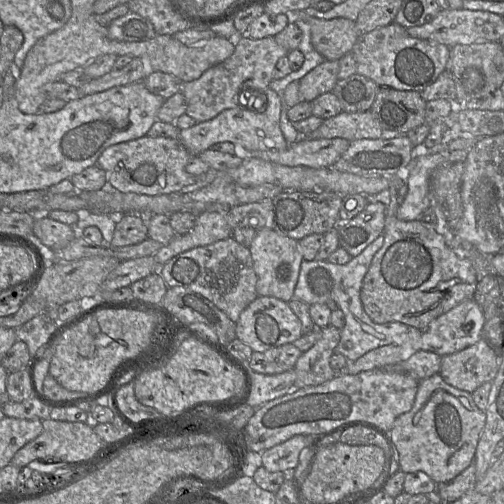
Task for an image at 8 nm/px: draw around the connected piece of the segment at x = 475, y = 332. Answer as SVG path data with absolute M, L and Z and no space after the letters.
M472 299L465 301L432 320L425 330L410 327L399 344L390 344L373 349L355 361L348 360L347 365L335 371L337 375L354 375L363 371L369 371L380 367L395 365L406 361L417 351L431 351L440 356L457 353L469 346L476 344L482 338L482 330L485 317L482 308Z

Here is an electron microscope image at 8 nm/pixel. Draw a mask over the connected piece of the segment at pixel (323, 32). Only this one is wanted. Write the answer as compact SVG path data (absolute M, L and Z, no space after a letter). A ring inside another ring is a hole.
M305 11L286 13L287 17L294 15L300 15L309 24L312 46L328 61L339 61L351 53L360 36L356 23L350 19L318 19L308 16Z

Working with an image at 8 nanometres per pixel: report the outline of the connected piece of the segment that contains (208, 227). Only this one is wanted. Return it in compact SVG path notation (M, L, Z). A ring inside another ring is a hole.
M202 212L197 215L196 224L188 233L176 235L155 253L154 258L163 265L174 256L194 247L207 246L231 237L232 230L223 212Z

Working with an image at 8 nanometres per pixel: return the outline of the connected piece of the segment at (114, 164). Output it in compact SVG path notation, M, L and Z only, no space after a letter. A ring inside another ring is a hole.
M143 136L106 148L97 160L107 176L108 187L122 193L137 193L150 196L179 192L197 184L197 177L186 171L191 154L180 143L167 137Z

